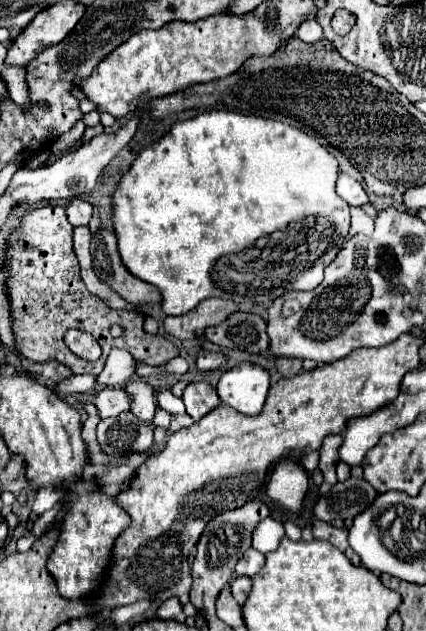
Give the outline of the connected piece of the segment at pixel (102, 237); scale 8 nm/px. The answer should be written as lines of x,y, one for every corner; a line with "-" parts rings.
100,228
92,236
92,264
96,270
96,276
106,282
114,292
118,292
126,302
138,306
138,304
160,304
160,292
148,284
138,280
128,272
128,268
122,264
118,246
116,246
116,234
112,230

